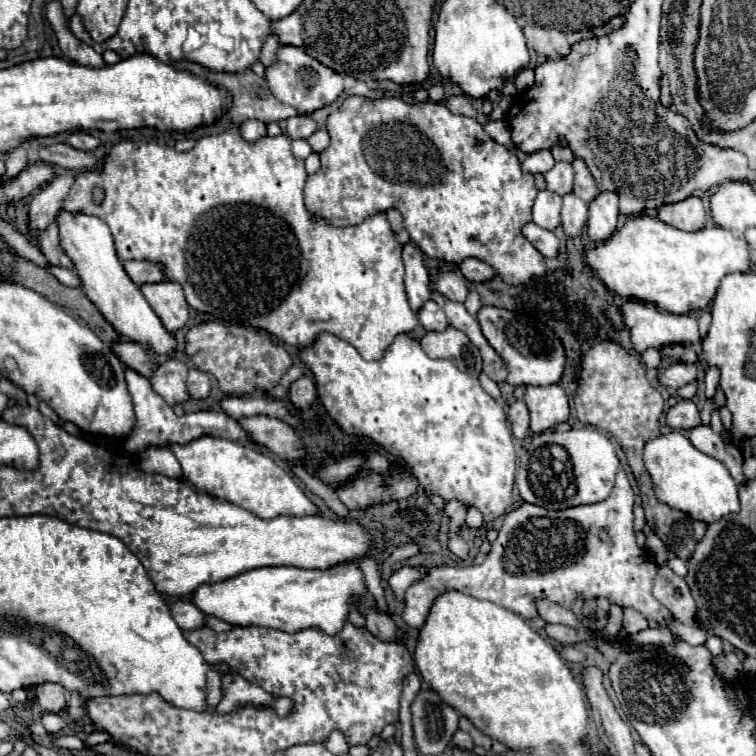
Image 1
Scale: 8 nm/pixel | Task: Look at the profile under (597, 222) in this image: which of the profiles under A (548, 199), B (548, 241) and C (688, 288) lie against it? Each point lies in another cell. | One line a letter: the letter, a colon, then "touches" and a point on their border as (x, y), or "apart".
A: apart
B: apart
C: touches (606, 240)

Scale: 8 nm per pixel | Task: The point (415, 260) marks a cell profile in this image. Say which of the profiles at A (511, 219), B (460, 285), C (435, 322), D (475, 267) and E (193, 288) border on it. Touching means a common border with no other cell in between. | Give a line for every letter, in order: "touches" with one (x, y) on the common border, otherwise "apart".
A: touches (419, 248)
B: touches (428, 277)
C: touches (422, 305)
D: apart
E: touches (403, 282)

